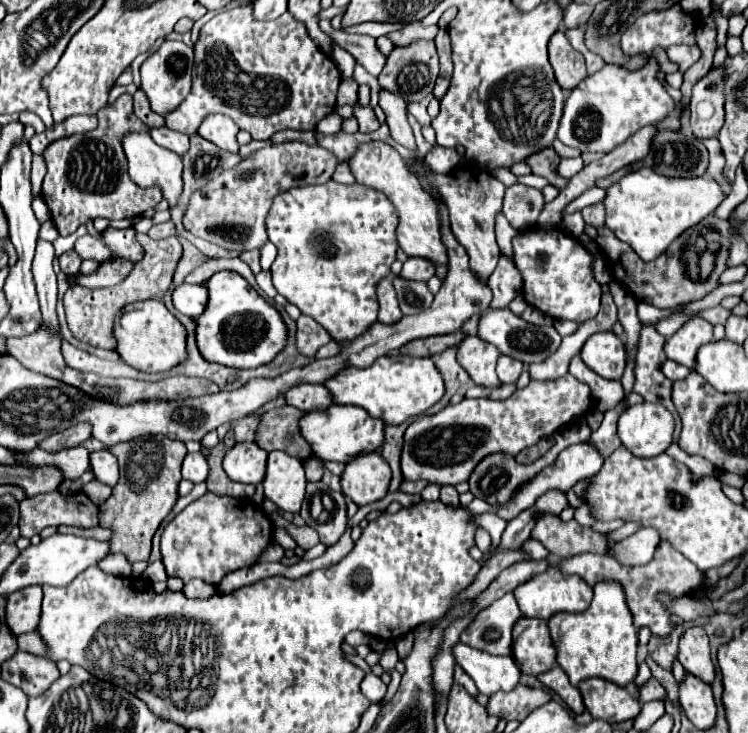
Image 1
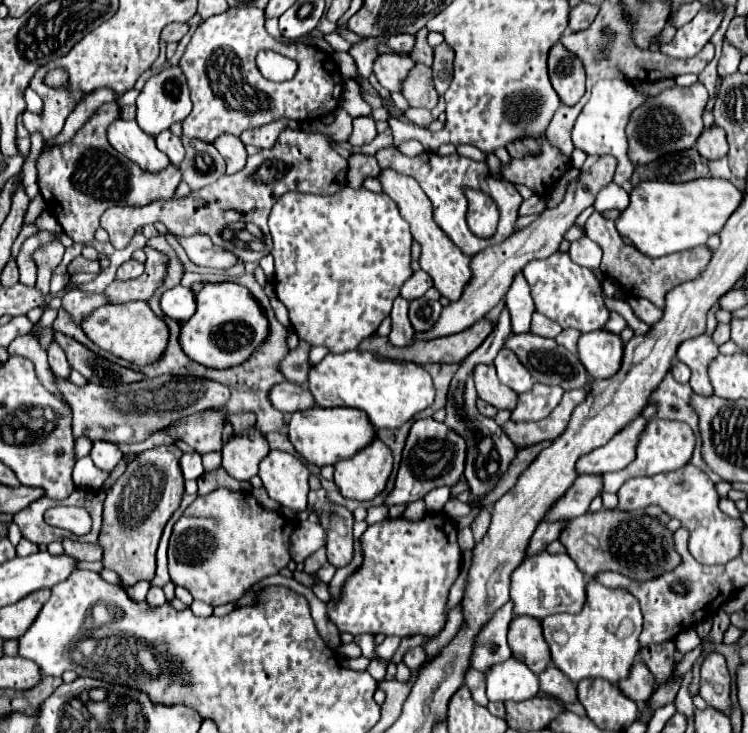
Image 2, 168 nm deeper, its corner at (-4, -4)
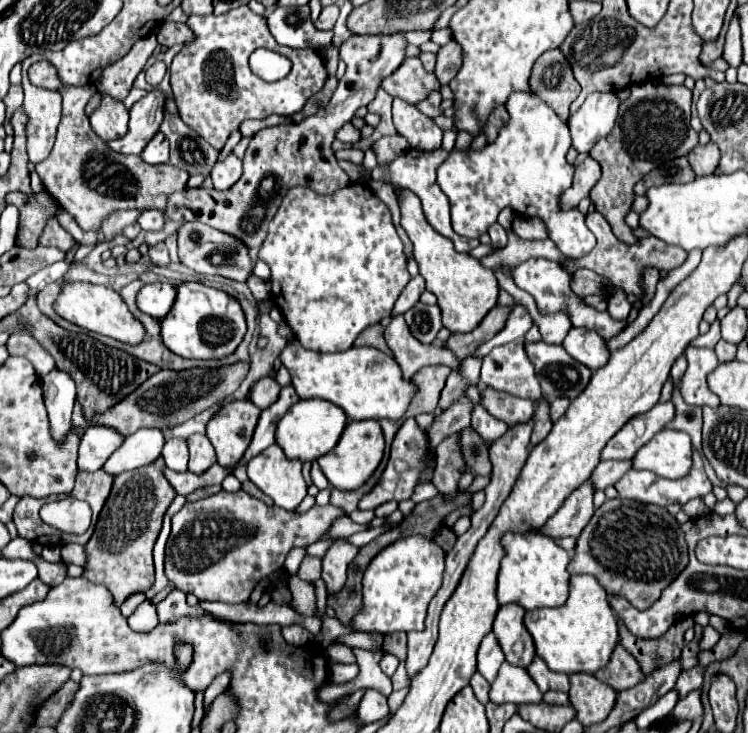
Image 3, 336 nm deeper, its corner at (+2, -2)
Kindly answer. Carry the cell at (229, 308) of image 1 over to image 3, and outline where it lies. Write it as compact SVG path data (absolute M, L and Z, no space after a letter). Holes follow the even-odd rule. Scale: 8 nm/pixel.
M199 282L181 284L177 288L177 300L171 314L161 320L163 344L175 354L195 360L219 360L233 354L245 332L247 322L239 300L223 290L215 290Z

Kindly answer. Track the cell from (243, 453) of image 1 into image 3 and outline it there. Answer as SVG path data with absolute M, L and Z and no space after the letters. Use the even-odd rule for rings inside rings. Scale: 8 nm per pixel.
M251 400L225 404L207 424L207 436L217 452L217 464L235 468L253 438L261 410Z

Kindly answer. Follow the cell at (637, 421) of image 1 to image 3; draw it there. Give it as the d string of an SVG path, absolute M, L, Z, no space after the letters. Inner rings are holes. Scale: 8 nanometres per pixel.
M663 428L639 454L631 458L633 470L649 470L663 478L681 478L691 468L691 436Z

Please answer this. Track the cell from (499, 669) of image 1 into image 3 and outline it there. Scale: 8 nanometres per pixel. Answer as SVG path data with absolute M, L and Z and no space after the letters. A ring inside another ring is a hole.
M503 662L499 668L499 674L495 682L491 684L489 700L495 704L529 704L529 702L541 702L543 694L529 676L525 668L513 666L509 662Z

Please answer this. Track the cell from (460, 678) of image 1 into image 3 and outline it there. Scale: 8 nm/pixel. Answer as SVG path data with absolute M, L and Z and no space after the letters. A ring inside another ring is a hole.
M479 672L473 674L469 686L473 688L473 692L475 692L475 696L477 696L477 700L479 700L481 704L487 704L487 702L489 702L489 682L487 682Z

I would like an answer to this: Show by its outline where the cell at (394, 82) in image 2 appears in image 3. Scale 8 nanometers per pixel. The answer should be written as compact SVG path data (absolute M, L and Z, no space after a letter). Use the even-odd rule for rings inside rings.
M411 56L405 58L399 70L383 78L381 88L395 98L403 98L409 104L415 104L423 100L431 90L439 90L439 82L435 82L435 74L425 72L417 56Z

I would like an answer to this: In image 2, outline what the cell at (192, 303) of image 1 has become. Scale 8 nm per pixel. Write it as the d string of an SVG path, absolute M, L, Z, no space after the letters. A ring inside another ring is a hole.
M175 286L167 292L163 292L159 304L161 304L163 314L177 322L189 320L195 312L195 296L189 288L183 288L183 286Z

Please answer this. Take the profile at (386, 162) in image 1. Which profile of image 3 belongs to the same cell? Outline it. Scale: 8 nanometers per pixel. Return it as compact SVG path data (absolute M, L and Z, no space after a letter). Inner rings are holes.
M399 188L399 208L401 226L415 246L419 274L425 278L427 290L437 296L437 304L443 312L443 326L447 326L451 332L471 332L497 302L499 286L493 270L485 268L477 258L469 254L455 252L453 242L435 232L425 220L421 202L411 190Z

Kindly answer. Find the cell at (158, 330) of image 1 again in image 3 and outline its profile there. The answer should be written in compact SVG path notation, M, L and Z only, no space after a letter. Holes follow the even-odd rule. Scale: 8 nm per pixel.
M81 282L65 284L57 302L55 302L55 312L61 318L65 318L89 332L97 332L97 334L115 338L115 340L131 344L131 346L141 344L147 334L145 326L129 312L123 298L115 290L105 288L105 286L93 286L93 284L81 284Z

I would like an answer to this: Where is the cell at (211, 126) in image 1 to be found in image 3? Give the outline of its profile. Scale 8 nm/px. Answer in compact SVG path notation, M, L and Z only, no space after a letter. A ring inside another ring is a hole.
M231 152L227 154L225 160L219 160L213 170L211 170L211 180L213 180L213 186L219 188L219 190L225 190L227 186L235 184L241 176L243 168L241 168L241 160Z

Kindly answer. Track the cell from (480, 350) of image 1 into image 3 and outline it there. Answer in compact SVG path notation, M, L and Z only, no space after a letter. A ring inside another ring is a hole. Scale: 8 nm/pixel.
M491 386L481 390L481 406L495 418L513 426L515 422L525 422L535 410L535 402L515 398L511 394L493 390Z

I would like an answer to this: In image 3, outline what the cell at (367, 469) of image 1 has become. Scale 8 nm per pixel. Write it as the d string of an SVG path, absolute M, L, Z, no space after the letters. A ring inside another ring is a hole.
M349 422L339 444L329 454L321 456L317 462L333 488L357 490L371 478L371 474L381 464L383 450L385 444L383 444L383 432L379 428L379 422Z

